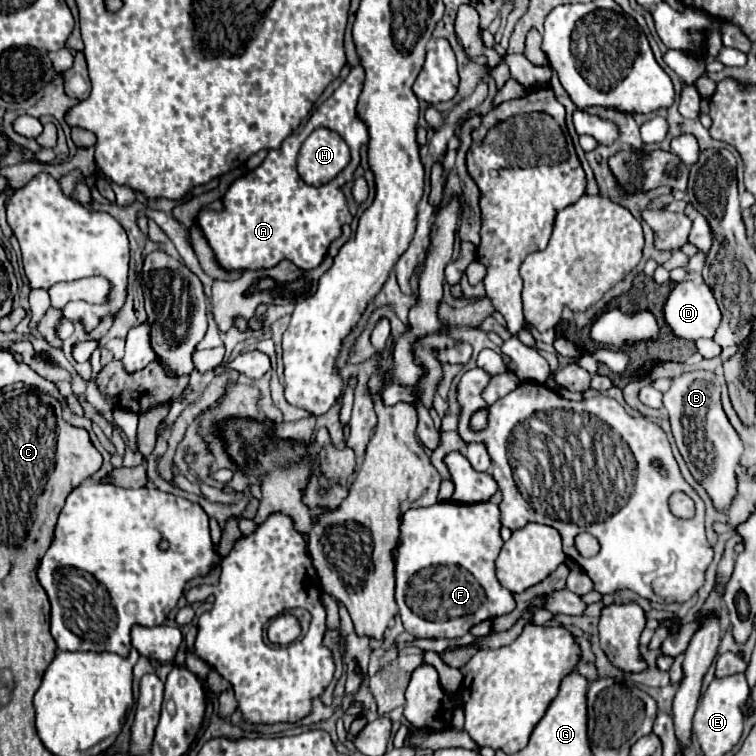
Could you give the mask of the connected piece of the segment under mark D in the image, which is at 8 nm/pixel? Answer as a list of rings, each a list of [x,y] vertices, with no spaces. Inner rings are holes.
[[[683,280],[673,286],[663,306],[663,318],[665,324],[671,328],[673,336],[689,342],[695,342],[699,338],[713,338],[715,330],[721,324],[721,312],[711,288],[705,282],[695,282],[695,280]]]

